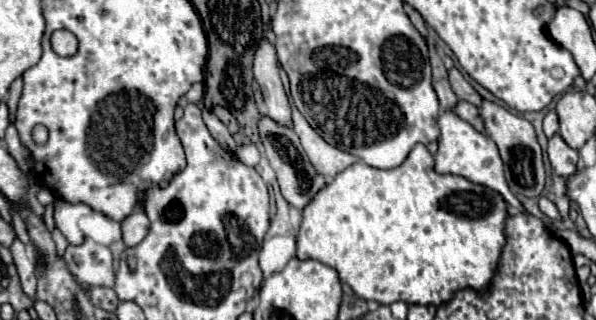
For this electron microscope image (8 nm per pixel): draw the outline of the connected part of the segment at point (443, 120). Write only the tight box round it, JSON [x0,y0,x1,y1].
[435,112,517,206]

